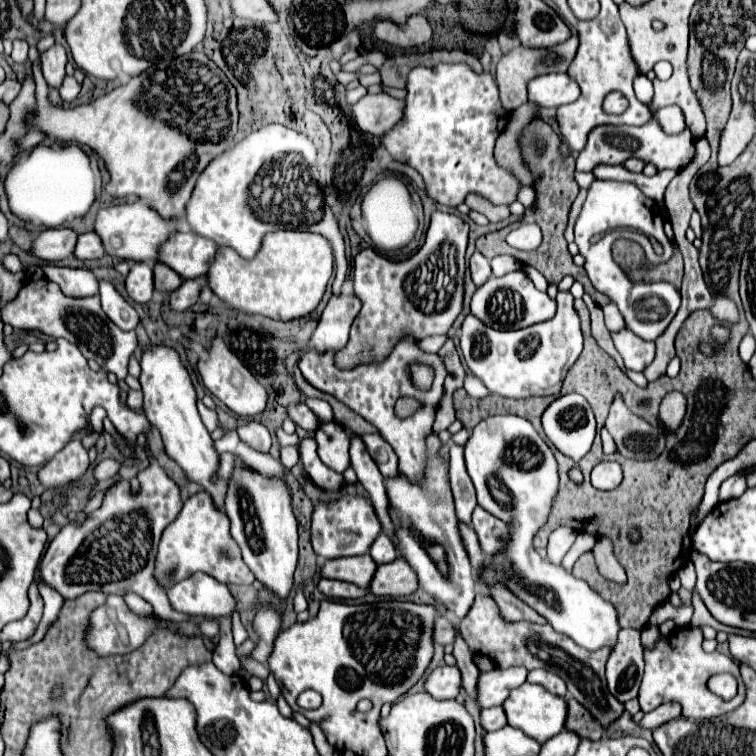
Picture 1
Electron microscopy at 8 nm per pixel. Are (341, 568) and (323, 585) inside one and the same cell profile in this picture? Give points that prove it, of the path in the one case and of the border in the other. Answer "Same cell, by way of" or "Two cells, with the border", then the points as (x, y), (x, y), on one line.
Two cells, with the border (322, 578), (341, 580), (342, 582), (351, 582), (352, 584), (357, 584), (360, 588), (367, 589)

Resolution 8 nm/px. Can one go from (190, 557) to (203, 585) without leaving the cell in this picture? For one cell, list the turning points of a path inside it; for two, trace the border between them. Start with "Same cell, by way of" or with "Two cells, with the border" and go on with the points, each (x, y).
Two cells, with the border (167, 591), (174, 584), (187, 580), (190, 576), (197, 573), (208, 574), (208, 576), (212, 576), (212, 578), (216, 578), (216, 580), (229, 585)

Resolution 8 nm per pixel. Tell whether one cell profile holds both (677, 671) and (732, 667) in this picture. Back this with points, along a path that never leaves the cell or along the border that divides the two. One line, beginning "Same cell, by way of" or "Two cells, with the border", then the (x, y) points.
Same cell, by way of (679, 662)

